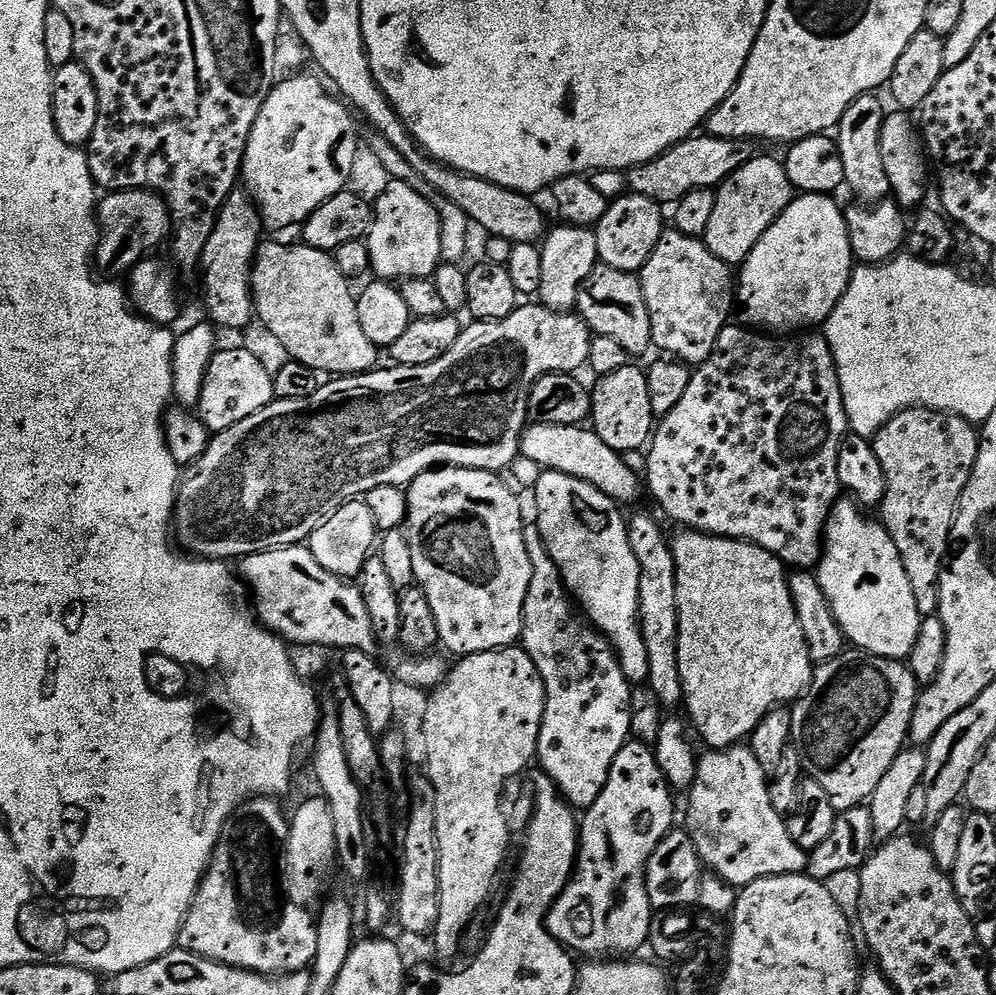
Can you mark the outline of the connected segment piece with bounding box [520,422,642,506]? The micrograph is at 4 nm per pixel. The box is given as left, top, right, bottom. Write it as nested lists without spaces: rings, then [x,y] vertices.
[[[529,423],[520,438],[520,455],[530,458],[531,461],[536,462],[544,470],[570,474],[574,478],[594,486],[602,494],[606,494],[609,498],[615,500],[617,505],[620,506],[634,503],[640,496],[640,488],[642,492],[641,477],[628,465],[627,459],[621,453],[610,450],[610,446],[606,446],[606,442],[602,442],[602,438],[598,438],[598,434],[588,426]]]

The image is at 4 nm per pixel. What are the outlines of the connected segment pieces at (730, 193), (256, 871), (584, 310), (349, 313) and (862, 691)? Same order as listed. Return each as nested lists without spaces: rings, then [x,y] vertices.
[[[756,154],[750,162],[727,176],[724,183],[715,189],[715,194],[714,215],[702,239],[710,254],[717,256],[723,264],[740,266],[750,250],[758,246],[758,238],[762,238],[762,234],[766,234],[766,230],[770,230],[772,223],[780,217],[782,210],[786,210],[794,198],[794,189],[779,159]]]
[[[252,797],[247,803],[241,804],[237,808],[228,825],[222,830],[220,840],[216,843],[216,849],[212,852],[212,862],[208,865],[208,871],[204,873],[204,878],[200,882],[200,889],[196,892],[196,897],[190,906],[190,910],[184,916],[184,921],[180,927],[179,947],[184,948],[188,952],[198,954],[207,960],[217,960],[219,964],[228,964],[232,968],[245,968],[251,972],[260,972],[262,975],[270,977],[289,976],[291,972],[305,971],[312,961],[316,959],[318,954],[317,917],[307,907],[298,905],[290,900],[282,891],[282,888],[274,884],[276,880],[276,855],[279,854],[280,856],[283,853],[290,830],[290,823],[286,819],[286,814],[284,818],[284,812],[279,804],[280,802],[273,797]]]
[[[597,263],[578,290],[575,311],[595,335],[616,339],[629,357],[636,358],[647,348],[653,347],[650,310],[646,310],[646,298],[639,275]]]
[[[275,242],[261,243],[252,262],[252,307],[254,316],[257,321],[264,323],[264,328],[289,352],[288,356],[293,361],[304,364],[307,368],[312,368],[316,373],[325,374],[359,374],[362,372],[371,372],[377,367],[376,355],[378,349],[374,342],[370,342],[370,338],[366,338],[366,333],[362,330],[362,322],[358,322],[358,310],[356,309],[357,297],[352,296],[353,285],[344,277],[342,270],[338,270],[335,255],[323,252],[317,248],[309,248],[307,244],[299,242],[292,245],[278,245]]]
[[[846,650],[838,658],[819,665],[813,671],[812,683],[804,691],[803,696],[791,705],[792,739],[790,744],[794,751],[800,755],[800,767],[806,773],[807,779],[818,782],[818,786],[822,786],[822,790],[826,790],[826,798],[830,798],[830,806],[834,806],[836,813],[839,814],[851,808],[867,805],[874,794],[874,790],[878,790],[878,782],[882,782],[882,777],[886,775],[886,770],[890,770],[890,766],[894,766],[894,758],[898,758],[898,754],[904,751],[909,743],[908,731],[910,730],[910,722],[914,718],[917,695],[918,685],[914,674],[908,669],[907,663],[891,660],[890,658],[882,658],[881,656],[871,656],[869,652]]]

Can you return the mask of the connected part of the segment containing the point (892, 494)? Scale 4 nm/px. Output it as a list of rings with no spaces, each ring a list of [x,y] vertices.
[[[917,406],[915,408],[906,408],[894,418],[890,418],[890,422],[886,422],[886,426],[882,426],[882,430],[876,433],[872,440],[872,449],[874,454],[878,454],[878,462],[882,462],[882,474],[886,478],[886,486],[888,487],[884,492],[884,503],[879,505],[878,508],[878,513],[880,512],[881,516],[879,516],[879,519],[882,521],[884,529],[890,534],[890,538],[894,538],[894,546],[898,546],[898,554],[902,558],[902,566],[906,570],[906,578],[910,578],[910,590],[914,594],[914,602],[918,602],[918,610],[921,617],[937,615],[940,607],[940,572],[944,568],[944,561],[947,560],[950,551],[952,523],[956,520],[956,509],[960,506],[964,487],[970,478],[974,462],[978,458],[980,432],[969,420],[964,420],[960,416],[953,416],[951,412],[936,412],[932,408]]]

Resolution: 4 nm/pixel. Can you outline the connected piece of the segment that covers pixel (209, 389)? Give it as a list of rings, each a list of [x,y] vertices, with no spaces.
[[[221,347],[206,370],[198,415],[209,433],[215,434],[242,422],[242,418],[250,418],[250,414],[271,404],[274,397],[273,373],[250,349]]]

